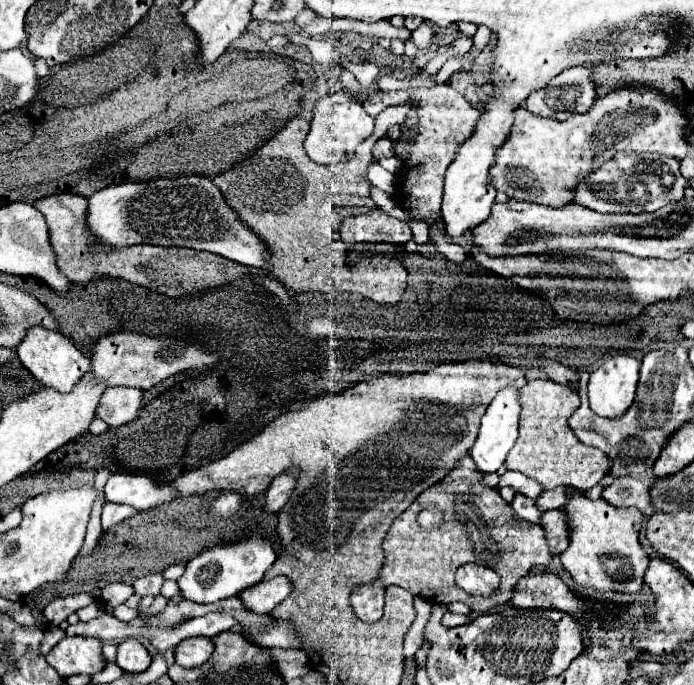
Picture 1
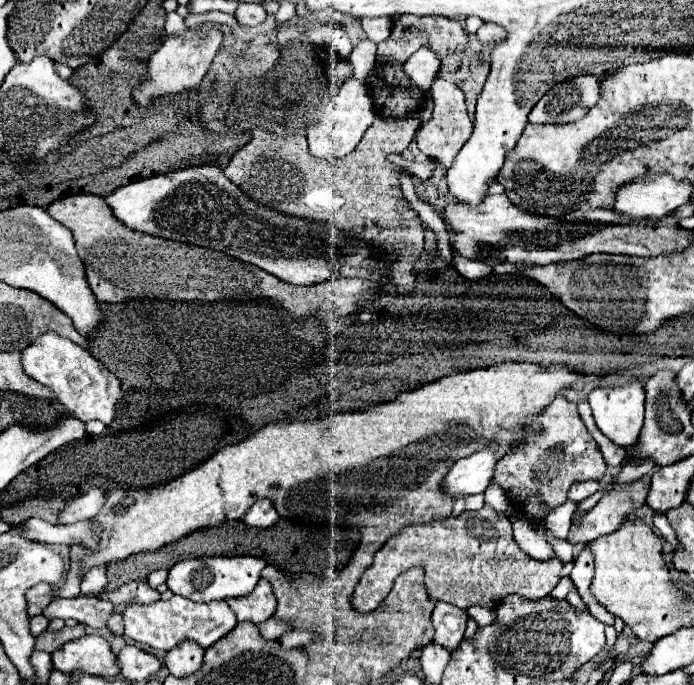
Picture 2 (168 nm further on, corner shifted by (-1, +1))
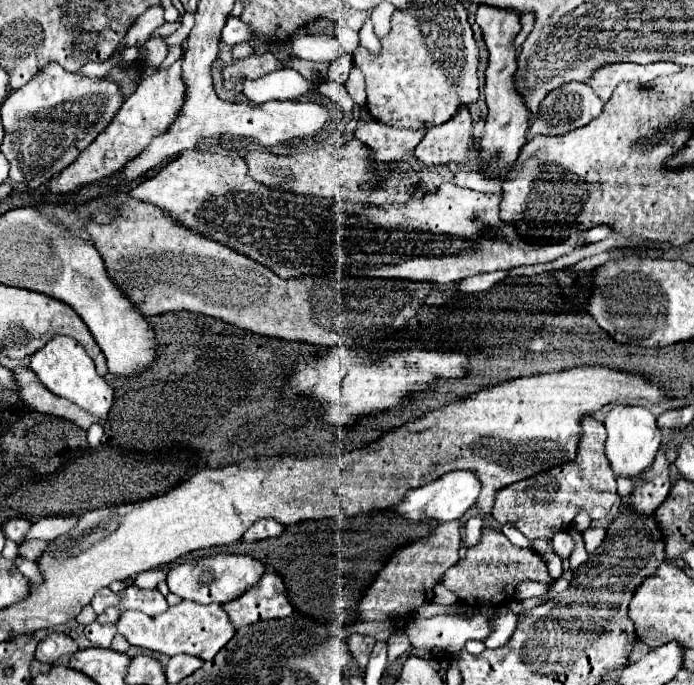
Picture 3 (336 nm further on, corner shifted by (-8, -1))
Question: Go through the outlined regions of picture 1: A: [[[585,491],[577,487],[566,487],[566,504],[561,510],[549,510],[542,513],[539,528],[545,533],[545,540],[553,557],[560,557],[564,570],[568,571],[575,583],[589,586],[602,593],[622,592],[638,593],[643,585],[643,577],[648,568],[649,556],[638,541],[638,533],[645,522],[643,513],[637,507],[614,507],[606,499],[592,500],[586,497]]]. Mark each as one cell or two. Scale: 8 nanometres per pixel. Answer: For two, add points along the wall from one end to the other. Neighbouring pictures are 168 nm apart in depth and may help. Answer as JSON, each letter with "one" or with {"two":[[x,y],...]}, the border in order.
{"A":{"two":[[561,510],[560,513],[564,517],[568,542],[567,547],[559,554]]}}

